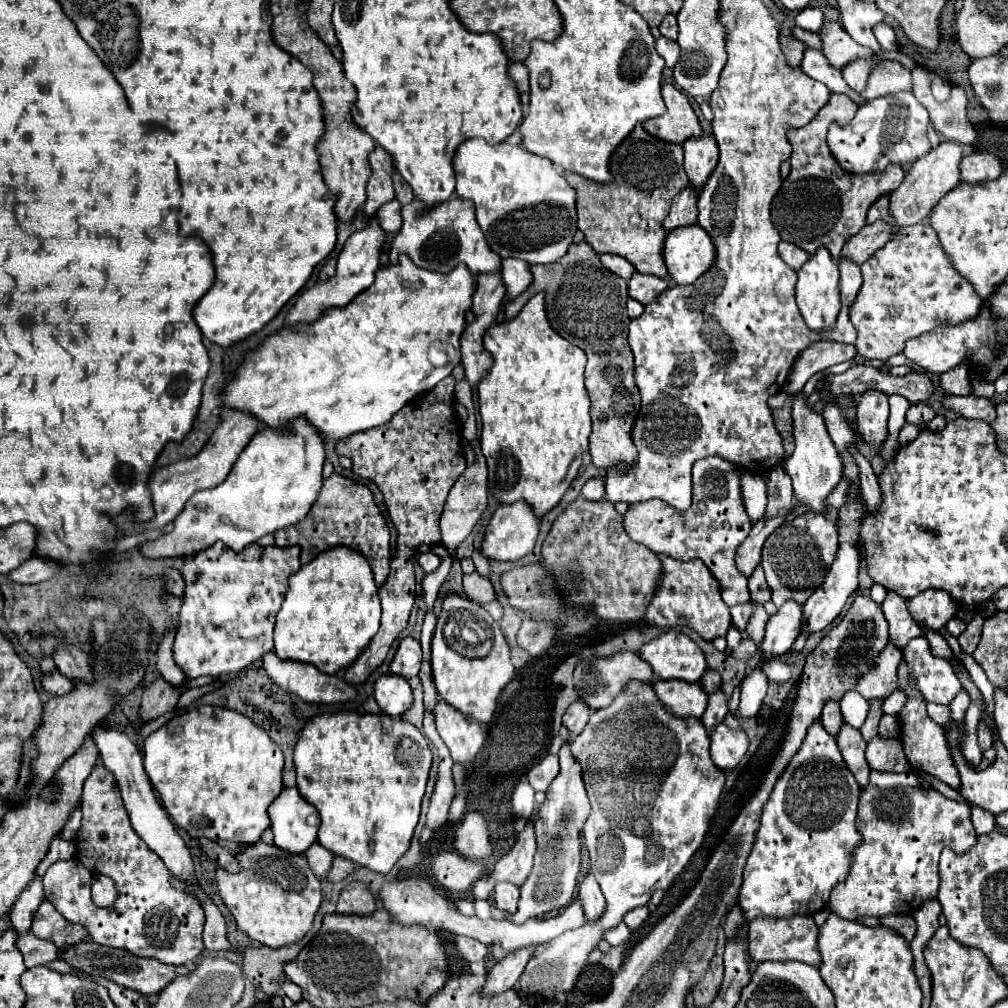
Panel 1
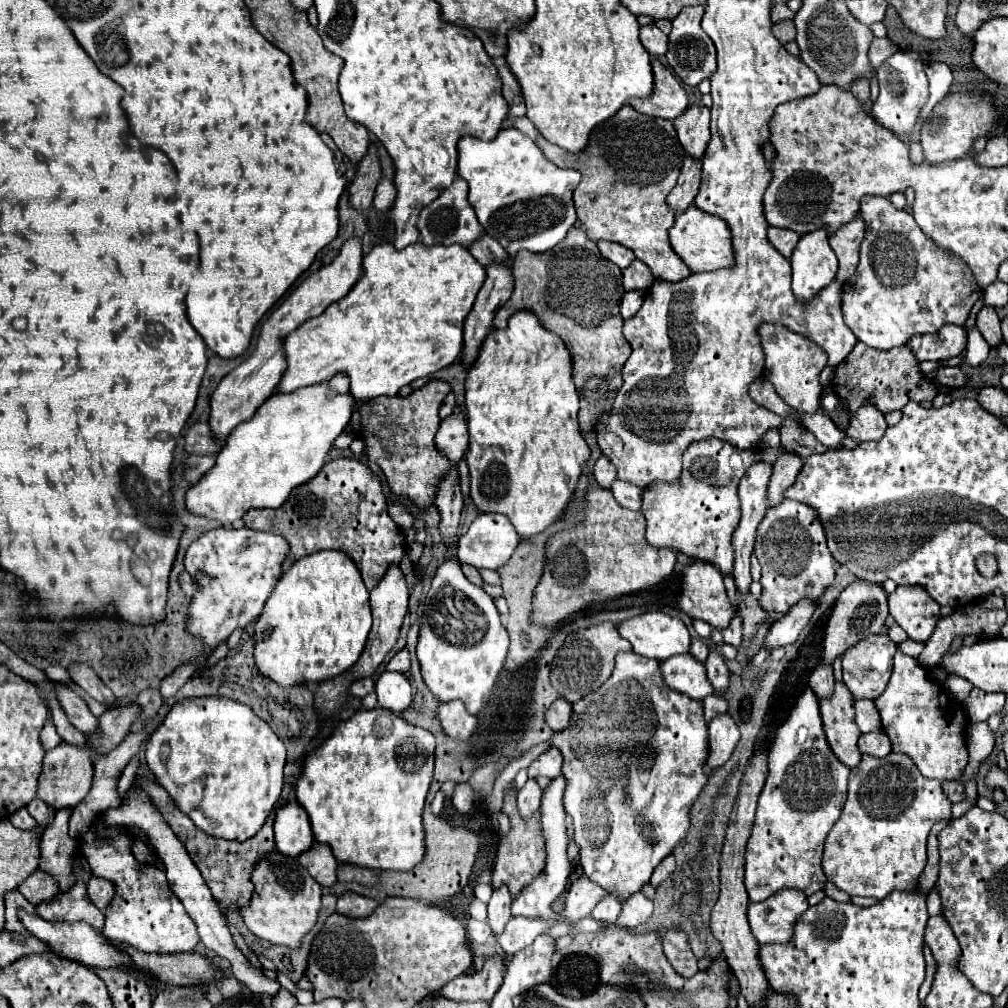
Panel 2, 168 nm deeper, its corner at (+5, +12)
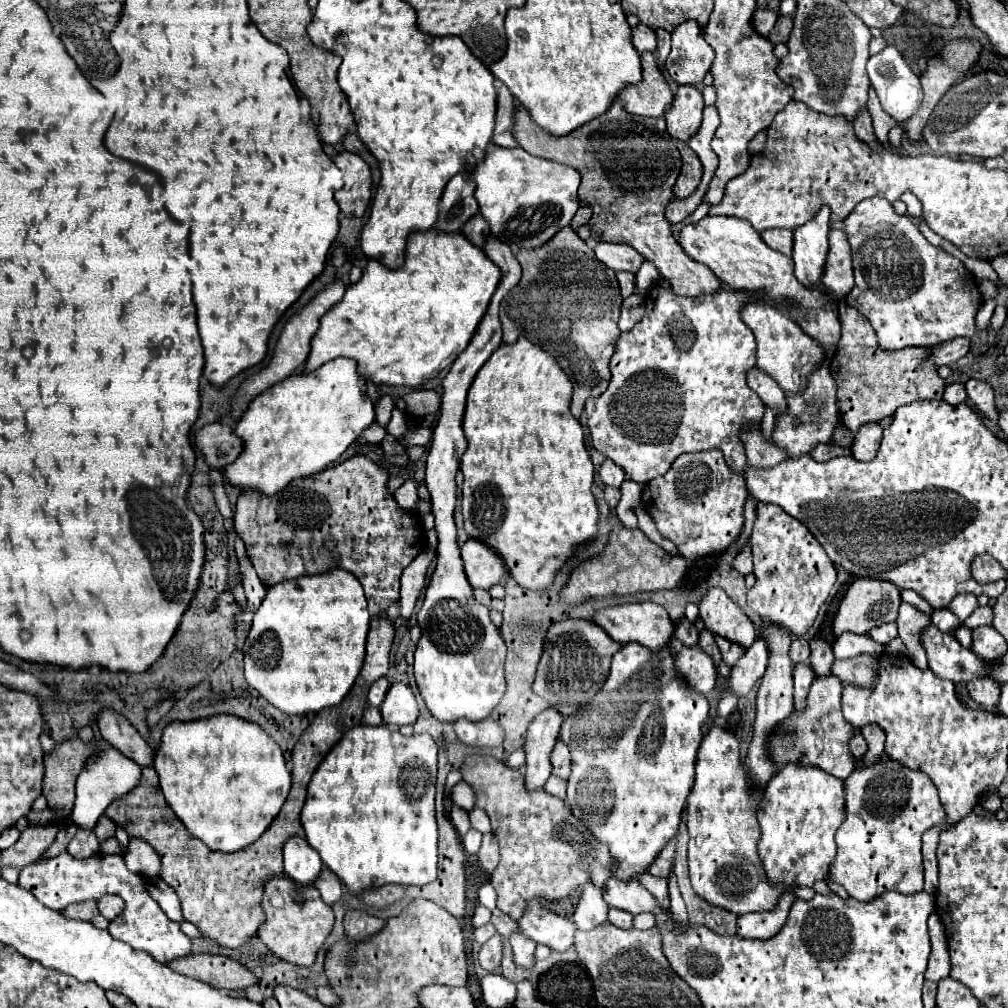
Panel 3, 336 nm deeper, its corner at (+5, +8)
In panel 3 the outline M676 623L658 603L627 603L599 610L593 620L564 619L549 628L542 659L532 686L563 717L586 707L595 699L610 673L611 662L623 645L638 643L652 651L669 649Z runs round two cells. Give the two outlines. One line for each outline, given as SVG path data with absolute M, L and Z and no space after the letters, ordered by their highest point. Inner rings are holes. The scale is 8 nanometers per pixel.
M642 602L611 606L599 610L594 616L593 622L604 628L606 633L620 644L638 643L641 647L649 648L652 651L669 649L670 641L675 637L676 623L672 621L668 611L658 603Z
M564 619L549 628L542 659L532 686L535 694L549 702L563 717L586 707L595 699L610 673L611 662L623 644L589 619Z

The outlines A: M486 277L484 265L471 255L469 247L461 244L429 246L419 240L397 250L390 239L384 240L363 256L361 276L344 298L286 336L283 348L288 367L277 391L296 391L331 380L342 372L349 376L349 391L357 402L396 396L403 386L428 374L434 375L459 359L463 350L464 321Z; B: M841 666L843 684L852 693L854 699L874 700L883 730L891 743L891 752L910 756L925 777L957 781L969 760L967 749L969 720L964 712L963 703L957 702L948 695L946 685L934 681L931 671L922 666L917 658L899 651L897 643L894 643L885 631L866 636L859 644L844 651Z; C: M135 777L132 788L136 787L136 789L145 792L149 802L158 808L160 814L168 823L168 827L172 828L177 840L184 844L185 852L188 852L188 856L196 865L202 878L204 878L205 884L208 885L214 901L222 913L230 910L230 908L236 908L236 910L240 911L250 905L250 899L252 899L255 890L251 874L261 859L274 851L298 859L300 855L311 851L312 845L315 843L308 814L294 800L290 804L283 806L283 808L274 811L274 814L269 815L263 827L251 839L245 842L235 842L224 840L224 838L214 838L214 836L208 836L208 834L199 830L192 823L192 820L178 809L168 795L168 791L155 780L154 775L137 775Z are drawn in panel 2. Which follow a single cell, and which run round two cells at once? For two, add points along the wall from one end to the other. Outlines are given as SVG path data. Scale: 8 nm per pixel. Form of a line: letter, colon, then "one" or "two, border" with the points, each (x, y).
A: one
B: two, border (898, 650), (892, 657), (889, 679), (883, 691), (874, 700)
C: two, border (274, 814), (272, 828), (274, 847), (277, 850)

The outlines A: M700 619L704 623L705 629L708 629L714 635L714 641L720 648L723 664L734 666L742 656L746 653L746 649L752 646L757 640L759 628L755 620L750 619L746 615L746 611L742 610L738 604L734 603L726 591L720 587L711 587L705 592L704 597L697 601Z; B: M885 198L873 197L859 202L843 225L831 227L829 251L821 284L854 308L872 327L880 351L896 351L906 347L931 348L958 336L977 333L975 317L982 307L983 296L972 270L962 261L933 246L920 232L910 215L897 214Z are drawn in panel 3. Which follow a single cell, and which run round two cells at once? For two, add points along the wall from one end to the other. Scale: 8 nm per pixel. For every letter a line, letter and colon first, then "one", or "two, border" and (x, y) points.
A: two, border (715, 635), (721, 635), (724, 638), (735, 641), (745, 649)
B: two, border (842, 226), (851, 252), (854, 279), (854, 287), (844, 299)

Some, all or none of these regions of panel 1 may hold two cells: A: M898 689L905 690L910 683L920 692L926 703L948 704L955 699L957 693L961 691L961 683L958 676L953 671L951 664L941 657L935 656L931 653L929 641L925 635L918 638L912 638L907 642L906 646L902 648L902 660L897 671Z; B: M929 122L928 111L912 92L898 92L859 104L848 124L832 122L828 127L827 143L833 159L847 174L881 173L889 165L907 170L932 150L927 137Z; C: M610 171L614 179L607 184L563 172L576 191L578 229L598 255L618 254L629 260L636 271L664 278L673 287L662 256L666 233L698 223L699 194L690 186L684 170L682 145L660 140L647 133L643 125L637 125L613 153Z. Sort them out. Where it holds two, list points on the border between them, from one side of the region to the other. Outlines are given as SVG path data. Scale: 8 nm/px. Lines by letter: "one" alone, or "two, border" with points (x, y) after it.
A: one
B: one
C: two, border (689, 185), (681, 189), (672, 198), (668, 213), (661, 222), (666, 232)

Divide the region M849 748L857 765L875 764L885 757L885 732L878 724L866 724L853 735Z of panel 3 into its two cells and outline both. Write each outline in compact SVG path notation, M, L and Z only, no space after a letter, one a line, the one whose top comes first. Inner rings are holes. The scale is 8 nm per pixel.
M866 724L859 733L868 743L868 752L857 761L857 765L871 765L883 759L885 753L885 732L878 724Z
M858 730L855 735L853 735L852 740L850 740L849 748L850 752L852 752L854 758L856 758L857 761L860 760L861 757L866 755L866 752L868 752L868 743Z

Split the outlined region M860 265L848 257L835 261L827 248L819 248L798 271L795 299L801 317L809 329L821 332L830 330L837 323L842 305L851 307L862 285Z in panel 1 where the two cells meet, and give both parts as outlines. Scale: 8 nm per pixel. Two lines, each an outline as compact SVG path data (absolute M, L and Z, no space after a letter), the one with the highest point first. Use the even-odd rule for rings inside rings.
M819 248L798 271L795 286L795 299L801 317L809 329L821 332L830 330L837 323L842 308L839 290L838 261L831 258L827 248Z
M840 257L838 268L840 301L842 305L851 307L862 285L861 267L848 257Z

